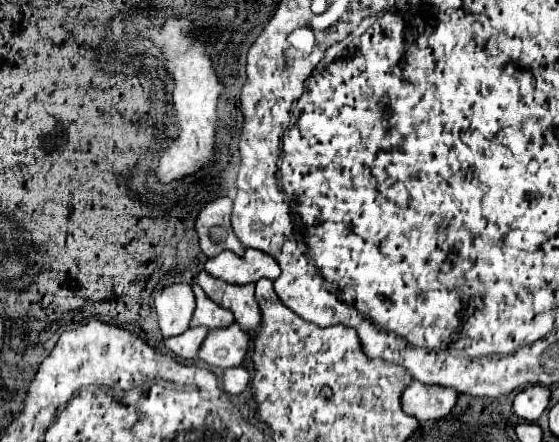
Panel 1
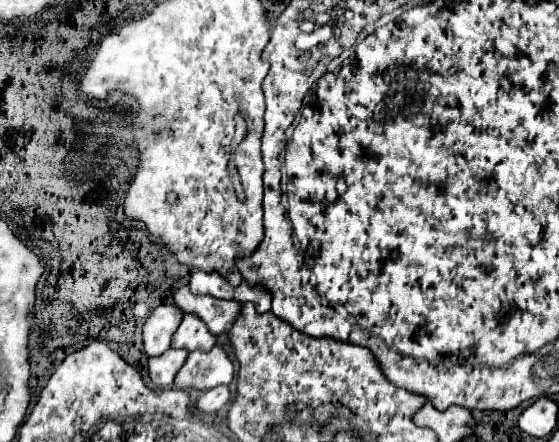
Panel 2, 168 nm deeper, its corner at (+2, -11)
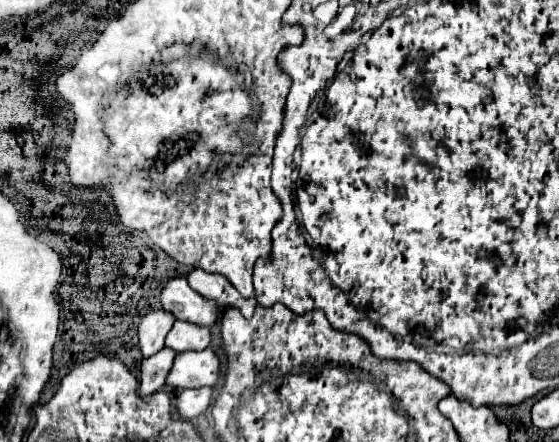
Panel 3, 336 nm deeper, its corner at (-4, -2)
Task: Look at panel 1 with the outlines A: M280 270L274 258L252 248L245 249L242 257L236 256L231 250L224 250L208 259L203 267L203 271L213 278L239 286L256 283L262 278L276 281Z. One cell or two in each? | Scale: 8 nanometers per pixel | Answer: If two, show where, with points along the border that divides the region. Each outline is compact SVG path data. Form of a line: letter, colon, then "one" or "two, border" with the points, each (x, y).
A: one

